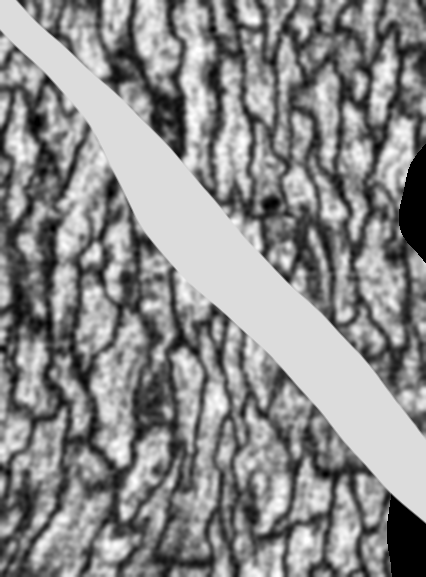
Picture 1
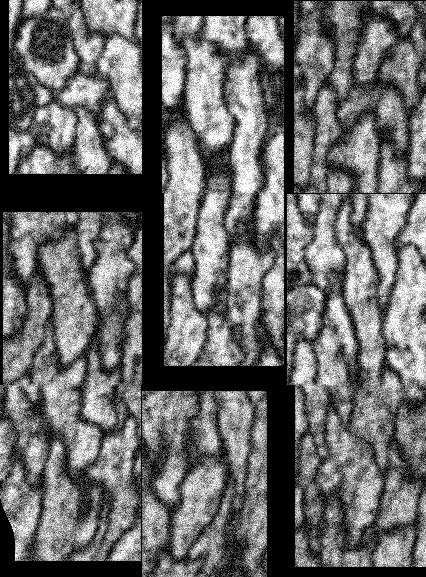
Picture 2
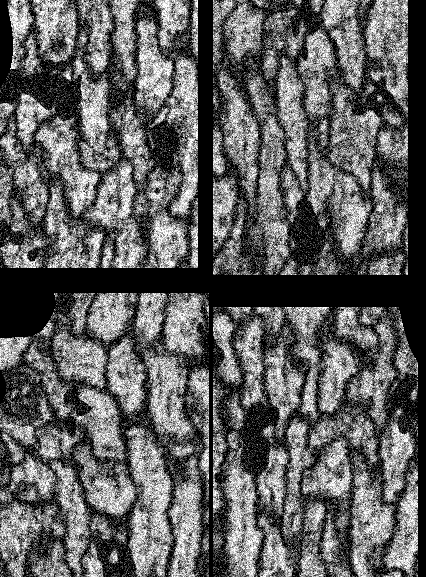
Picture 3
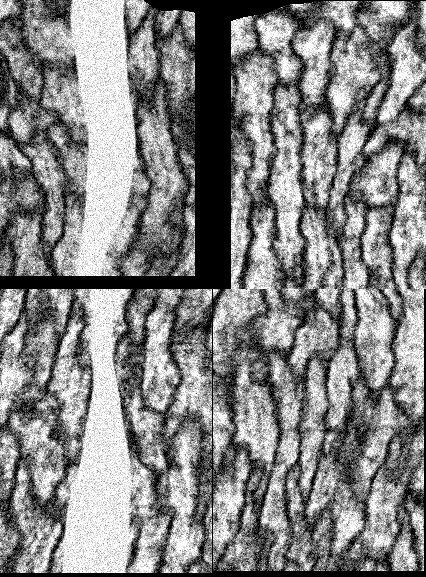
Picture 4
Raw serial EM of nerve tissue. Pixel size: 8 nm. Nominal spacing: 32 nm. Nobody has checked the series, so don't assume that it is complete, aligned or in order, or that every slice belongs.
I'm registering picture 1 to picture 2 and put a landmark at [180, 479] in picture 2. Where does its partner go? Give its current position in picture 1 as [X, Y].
[132, 436]

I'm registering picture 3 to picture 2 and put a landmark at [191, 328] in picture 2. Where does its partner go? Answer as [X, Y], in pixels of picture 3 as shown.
[158, 76]

